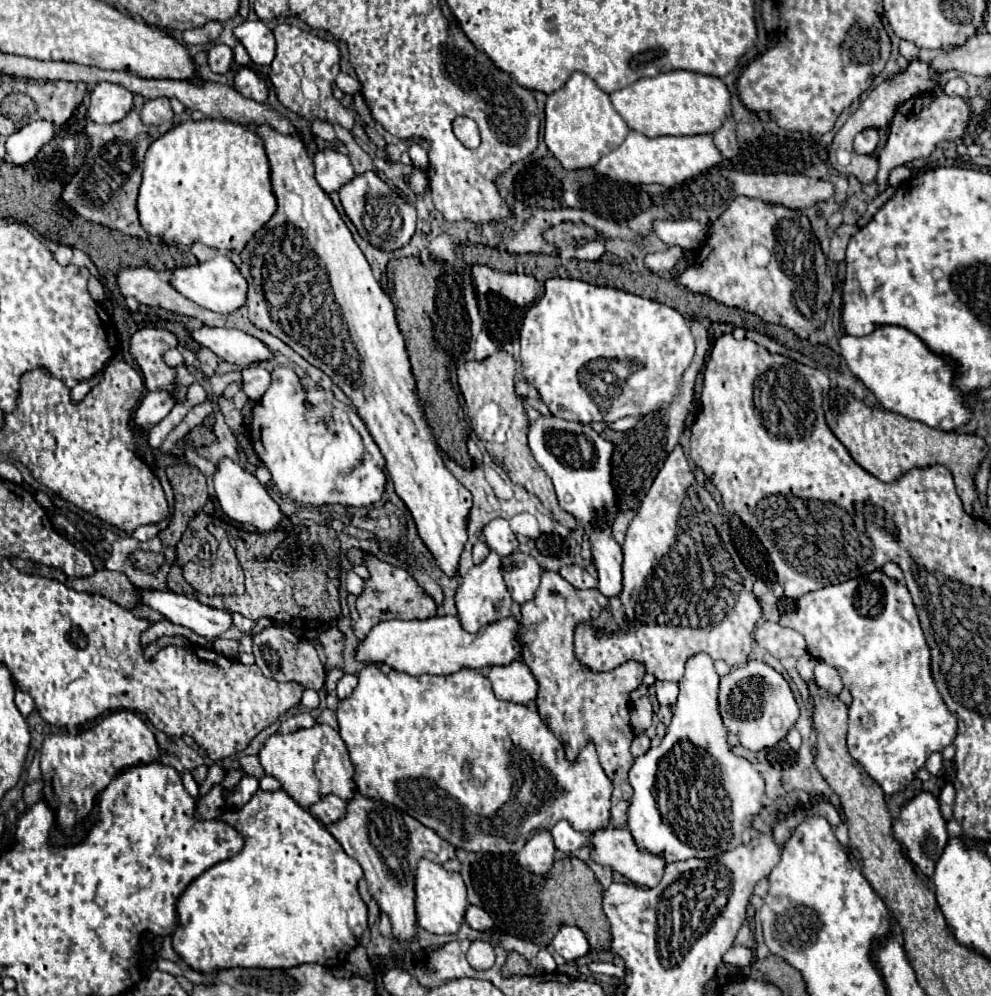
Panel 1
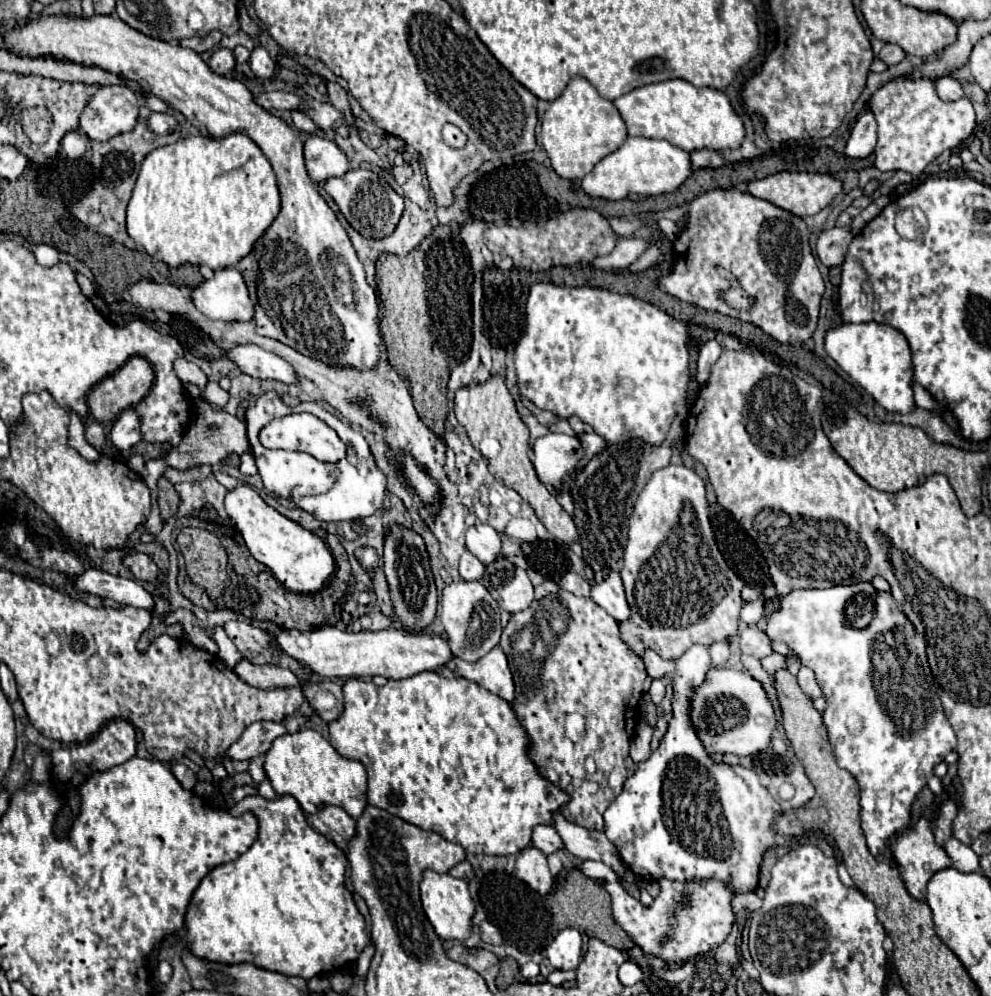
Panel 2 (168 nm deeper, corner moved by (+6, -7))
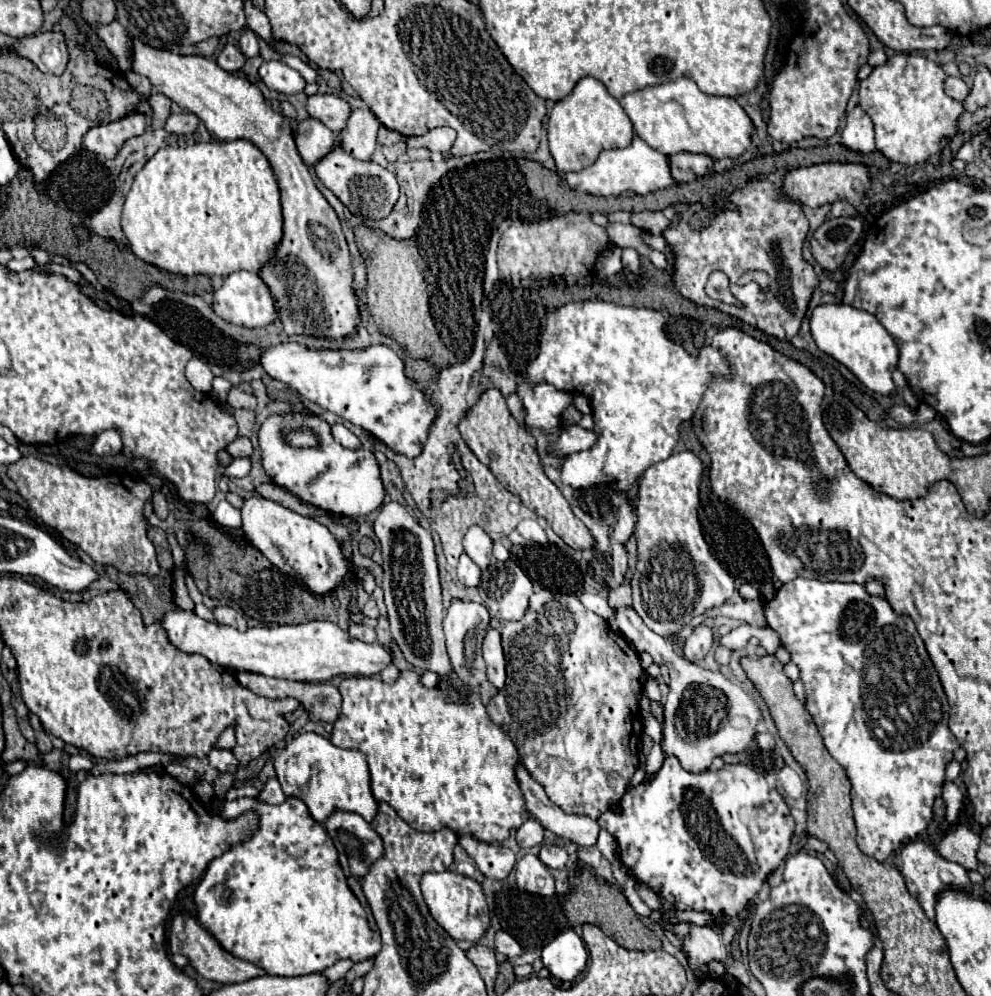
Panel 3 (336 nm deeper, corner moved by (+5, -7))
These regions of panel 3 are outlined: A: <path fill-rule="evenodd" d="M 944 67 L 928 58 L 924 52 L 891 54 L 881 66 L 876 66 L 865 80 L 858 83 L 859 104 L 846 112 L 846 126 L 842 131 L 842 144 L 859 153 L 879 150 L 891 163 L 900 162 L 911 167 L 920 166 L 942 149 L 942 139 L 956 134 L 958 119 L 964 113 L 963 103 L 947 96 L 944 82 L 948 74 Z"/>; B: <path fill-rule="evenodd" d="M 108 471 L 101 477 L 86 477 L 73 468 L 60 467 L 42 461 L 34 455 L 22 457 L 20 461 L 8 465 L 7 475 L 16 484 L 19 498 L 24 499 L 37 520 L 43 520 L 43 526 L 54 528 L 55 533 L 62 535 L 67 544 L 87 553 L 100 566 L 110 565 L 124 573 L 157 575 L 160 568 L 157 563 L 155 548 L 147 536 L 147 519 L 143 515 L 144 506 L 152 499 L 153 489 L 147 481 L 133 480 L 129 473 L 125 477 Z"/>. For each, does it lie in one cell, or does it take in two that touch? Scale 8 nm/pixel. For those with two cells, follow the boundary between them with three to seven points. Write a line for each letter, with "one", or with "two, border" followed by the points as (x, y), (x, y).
A: two, border (858, 104), (870, 117), (873, 124), (876, 148)
B: one

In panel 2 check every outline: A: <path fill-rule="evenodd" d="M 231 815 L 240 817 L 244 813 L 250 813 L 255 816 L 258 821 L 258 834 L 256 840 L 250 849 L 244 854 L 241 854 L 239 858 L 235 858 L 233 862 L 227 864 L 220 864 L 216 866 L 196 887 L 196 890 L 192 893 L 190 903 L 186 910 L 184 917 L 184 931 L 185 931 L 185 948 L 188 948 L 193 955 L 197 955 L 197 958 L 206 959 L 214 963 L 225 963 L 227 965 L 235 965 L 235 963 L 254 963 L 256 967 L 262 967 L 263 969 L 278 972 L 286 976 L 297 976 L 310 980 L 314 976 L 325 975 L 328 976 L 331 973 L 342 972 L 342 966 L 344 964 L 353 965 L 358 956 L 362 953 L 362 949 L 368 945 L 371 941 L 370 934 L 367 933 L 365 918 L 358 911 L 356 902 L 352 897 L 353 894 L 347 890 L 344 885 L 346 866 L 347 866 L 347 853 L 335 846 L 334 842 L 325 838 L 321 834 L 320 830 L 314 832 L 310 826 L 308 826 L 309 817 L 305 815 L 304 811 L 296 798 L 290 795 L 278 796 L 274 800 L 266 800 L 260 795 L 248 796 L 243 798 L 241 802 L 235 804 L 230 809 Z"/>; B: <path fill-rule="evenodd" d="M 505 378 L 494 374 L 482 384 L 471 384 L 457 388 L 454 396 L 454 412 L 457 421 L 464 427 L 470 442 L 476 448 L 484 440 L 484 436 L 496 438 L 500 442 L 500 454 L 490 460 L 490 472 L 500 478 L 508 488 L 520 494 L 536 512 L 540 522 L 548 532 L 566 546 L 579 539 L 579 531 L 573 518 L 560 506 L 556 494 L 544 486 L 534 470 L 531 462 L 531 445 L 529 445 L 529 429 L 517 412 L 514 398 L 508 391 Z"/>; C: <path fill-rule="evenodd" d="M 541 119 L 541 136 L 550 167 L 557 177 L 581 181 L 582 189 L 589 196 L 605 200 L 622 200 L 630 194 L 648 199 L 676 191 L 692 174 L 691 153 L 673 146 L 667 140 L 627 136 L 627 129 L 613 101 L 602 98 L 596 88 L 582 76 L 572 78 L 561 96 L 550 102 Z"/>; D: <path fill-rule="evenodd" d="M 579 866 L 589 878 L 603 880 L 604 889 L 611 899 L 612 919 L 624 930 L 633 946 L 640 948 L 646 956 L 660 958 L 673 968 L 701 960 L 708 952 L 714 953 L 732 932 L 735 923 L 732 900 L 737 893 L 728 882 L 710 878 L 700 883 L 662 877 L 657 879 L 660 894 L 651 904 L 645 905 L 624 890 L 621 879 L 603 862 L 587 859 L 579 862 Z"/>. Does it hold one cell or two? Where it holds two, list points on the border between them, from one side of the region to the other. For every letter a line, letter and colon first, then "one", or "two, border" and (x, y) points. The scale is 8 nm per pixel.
A: one
B: one
C: two, border (627, 136), (614, 151), (608, 153), (581, 181)
D: one

